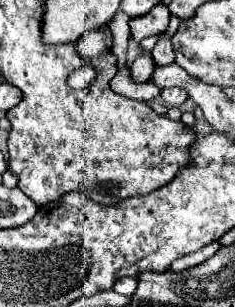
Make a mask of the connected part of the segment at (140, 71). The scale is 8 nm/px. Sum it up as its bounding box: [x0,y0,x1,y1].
[131,52,155,82]

